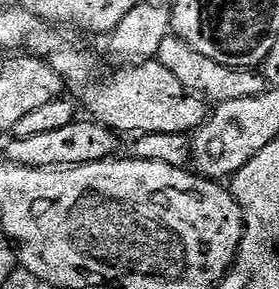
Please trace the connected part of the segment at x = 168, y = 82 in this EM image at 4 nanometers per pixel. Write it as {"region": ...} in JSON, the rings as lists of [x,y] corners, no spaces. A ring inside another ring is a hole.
{"region":[[[64,47],[50,55],[50,62],[83,108],[85,105],[97,122],[118,133],[192,133],[210,114],[209,104],[158,61],[136,61],[131,64],[133,67],[120,67],[109,75],[100,75],[100,59],[94,52]]]}

